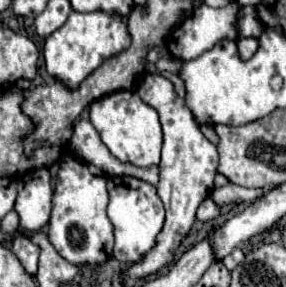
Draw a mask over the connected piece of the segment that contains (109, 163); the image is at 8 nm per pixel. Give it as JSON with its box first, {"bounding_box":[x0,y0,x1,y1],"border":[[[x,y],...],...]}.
{"bounding_box":[71,118,159,184],"border":[[[87,118],[77,120],[73,128],[73,138],[71,138],[71,150],[77,158],[97,166],[103,170],[103,174],[131,174],[135,178],[143,178],[145,182],[157,184],[159,182],[159,170],[157,168],[139,168],[129,162],[117,160],[109,148],[103,144],[99,138],[99,132],[91,126]]]}

